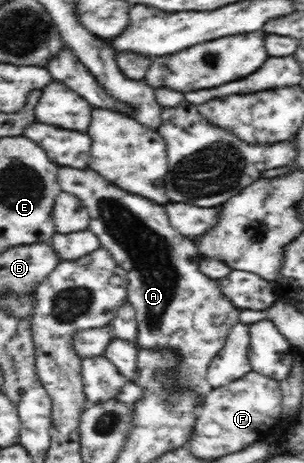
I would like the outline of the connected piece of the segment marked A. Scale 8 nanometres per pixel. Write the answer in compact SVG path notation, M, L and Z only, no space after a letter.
M61 166L57 172L58 183L64 192L78 196L90 214L90 230L94 233L114 260L127 272L127 300L136 310L138 326L137 346L146 350L167 348L175 350L179 361L167 372L169 380L181 382L181 386L202 402L204 396L213 388L206 378L206 368L216 358L225 345L230 329L239 323L239 309L221 292L217 280L208 278L199 269L201 254L183 234L178 234L170 225L165 205L158 206L137 194L126 194L110 181L104 180L94 170L76 170L74 167Z

